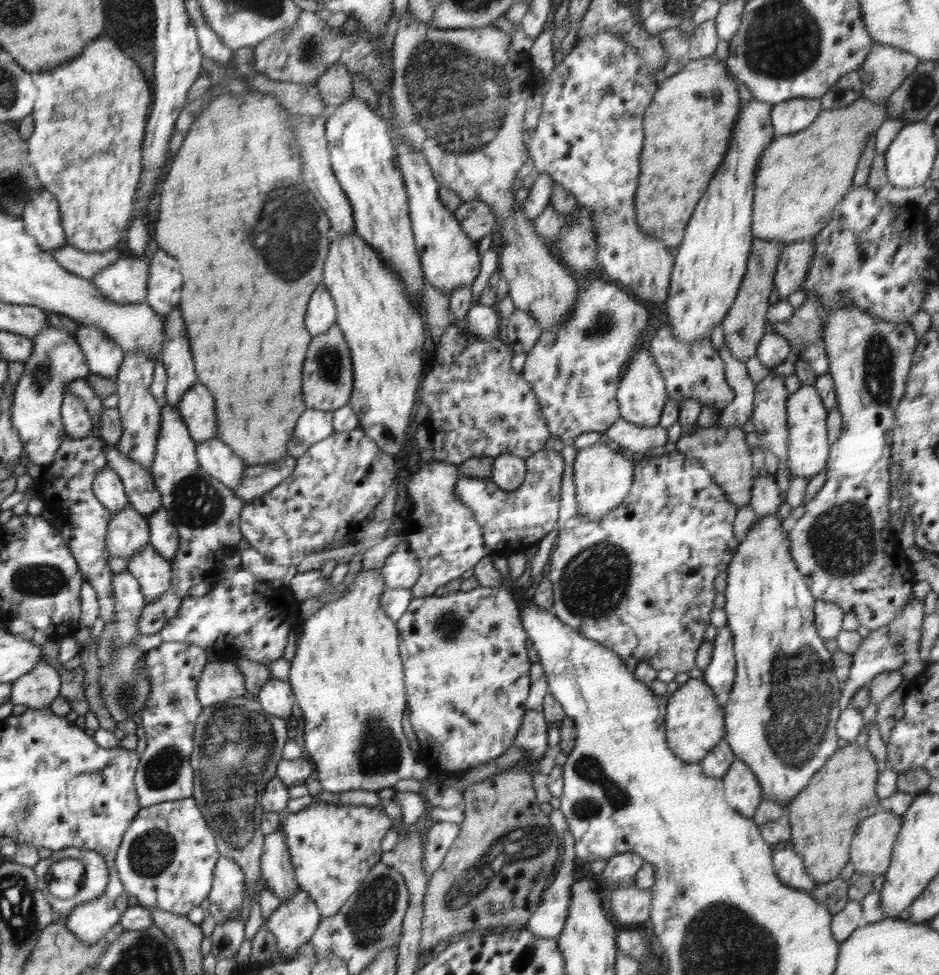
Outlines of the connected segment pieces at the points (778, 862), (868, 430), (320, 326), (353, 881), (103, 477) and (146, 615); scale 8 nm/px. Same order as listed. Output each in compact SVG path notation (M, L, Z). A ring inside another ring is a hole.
M790 841L776 843L772 848L775 872L786 886L806 892L811 892L817 886L804 870L804 862L793 849Z
M821 306L824 310L821 340L826 347L828 373L831 374L837 394L842 432L831 444L828 472L822 490L804 504L806 513L788 531L790 553L814 599L838 604L845 613L854 613L860 624L871 631L890 624L904 612L904 606L915 598L914 586L918 582L911 570L914 562L900 553L899 541L892 540L896 534L889 524L892 518L888 504L891 495L889 468L892 428L896 408L906 390L906 380L919 337L910 322L898 324L880 320L878 316L872 316L856 306Z
M320 283L310 298L306 312L306 330L316 336L336 324L337 310L334 299L324 283Z
M320 800L300 812L286 813L282 831L288 843L297 886L308 893L322 919L336 914L356 892L370 869L381 861L381 840L394 823L380 807L340 806Z
M108 466L95 475L91 490L94 497L109 509L112 517L129 504L118 474Z
M170 589L161 598L152 600L152 603L147 603L147 606L144 606L143 616L140 618L140 633L148 636L160 632L164 624L176 615L182 599Z

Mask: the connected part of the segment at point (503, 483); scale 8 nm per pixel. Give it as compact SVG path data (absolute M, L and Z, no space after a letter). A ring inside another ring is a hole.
M504 454L496 457L492 466L491 480L506 492L515 492L525 480L525 460Z

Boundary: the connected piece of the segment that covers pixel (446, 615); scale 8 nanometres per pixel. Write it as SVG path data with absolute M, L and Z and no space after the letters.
M504 584L500 587L474 588L469 592L459 591L442 596L430 595L424 598L413 598L402 618L395 622L399 632L399 655L403 664L406 704L410 710L410 723L412 723L419 742L417 756L421 763L428 765L432 770L437 770L437 773L442 776L460 778L464 774L464 770L492 759L495 760L514 744L514 737L520 729L525 713L525 700L531 683L529 675L531 662L526 650L527 632L520 621L520 607L512 595L512 589Z

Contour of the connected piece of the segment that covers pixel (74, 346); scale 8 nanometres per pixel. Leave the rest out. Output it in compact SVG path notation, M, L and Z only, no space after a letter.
M48 323L33 342L32 355L24 363L20 379L9 390L12 400L6 402L10 408L10 420L20 434L24 454L32 467L46 466L55 461L56 452L67 436L62 417L66 387L72 380L84 379L92 373L78 340L66 330Z

